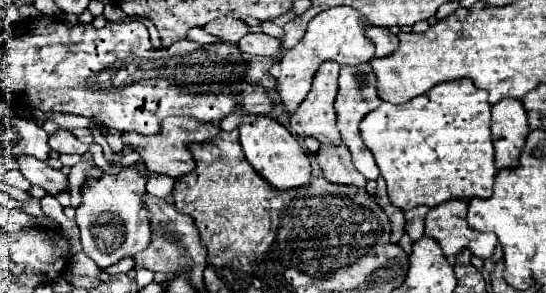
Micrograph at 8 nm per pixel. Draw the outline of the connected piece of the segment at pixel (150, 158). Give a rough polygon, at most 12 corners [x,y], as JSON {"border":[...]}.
{"border":[[167,116],[153,136],[123,142],[151,174],[179,178],[195,168],[187,144],[193,118]]}

